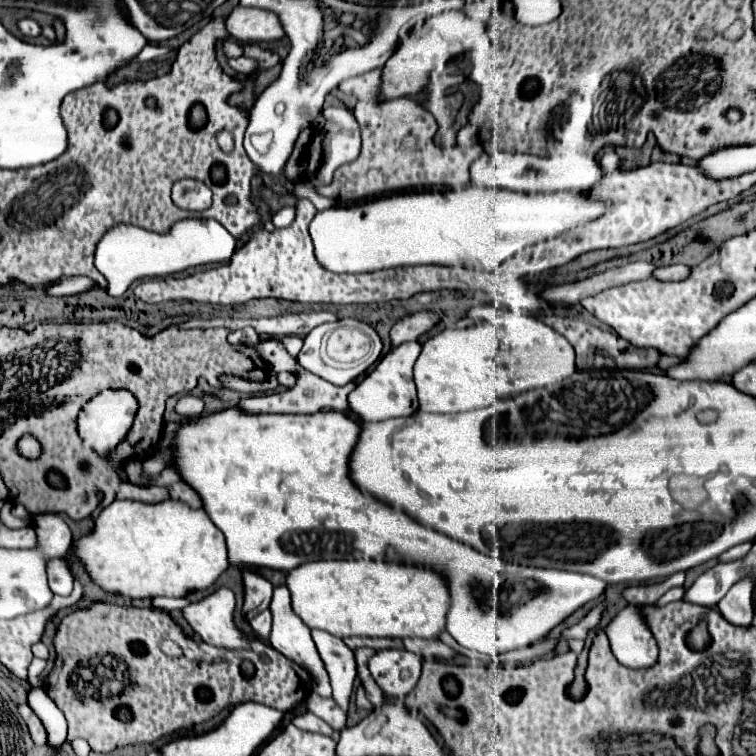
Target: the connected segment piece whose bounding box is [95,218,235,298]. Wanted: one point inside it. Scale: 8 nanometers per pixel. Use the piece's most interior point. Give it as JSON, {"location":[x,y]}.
{"location":[126,253]}

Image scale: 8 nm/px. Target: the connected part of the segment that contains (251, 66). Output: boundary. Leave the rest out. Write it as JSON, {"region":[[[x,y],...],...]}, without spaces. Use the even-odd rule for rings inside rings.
{"region":[[[241,56],[241,58],[231,58],[231,60],[229,60],[229,66],[231,66],[233,70],[237,70],[239,74],[247,76],[247,74],[251,74],[251,72],[255,70],[255,66],[257,66],[257,64],[255,64],[255,60]]]}

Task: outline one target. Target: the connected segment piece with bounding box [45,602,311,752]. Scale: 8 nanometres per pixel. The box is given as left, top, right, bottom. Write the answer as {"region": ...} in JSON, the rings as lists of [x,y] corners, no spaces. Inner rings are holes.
{"region":[[[93,602],[89,608],[79,608],[61,620],[55,636],[55,650],[57,650],[55,668],[49,672],[45,680],[47,694],[53,698],[53,702],[67,718],[69,724],[67,740],[71,742],[81,736],[89,742],[89,746],[95,752],[113,752],[115,748],[127,744],[155,742],[161,736],[171,734],[179,728],[189,728],[193,724],[213,718],[215,712],[223,710],[229,704],[253,700],[277,708],[281,712],[289,712],[291,708],[299,706],[311,692],[311,680],[307,672],[297,668],[281,652],[275,652],[273,646],[267,646],[253,637],[250,638],[250,643],[249,649],[216,648],[205,644],[203,640],[185,636],[185,632],[171,618],[171,614],[159,608],[153,606],[137,608],[137,606]],[[165,638],[173,640],[183,654],[177,658],[163,654],[159,644]],[[133,642],[143,644],[145,652],[137,654],[133,650]],[[259,656],[269,656],[271,662],[265,664],[261,662]],[[220,657],[224,659],[223,664],[215,664],[216,659]],[[119,706],[127,706],[131,710],[129,722],[117,718]]]}

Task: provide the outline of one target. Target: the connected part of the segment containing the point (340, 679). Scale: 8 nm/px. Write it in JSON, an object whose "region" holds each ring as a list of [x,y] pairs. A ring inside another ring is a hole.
{"region":[[[311,630],[313,642],[325,662],[325,668],[331,678],[333,700],[339,704],[343,712],[349,710],[349,700],[353,692],[353,682],[357,676],[353,652],[345,646],[345,642],[325,630]]]}

